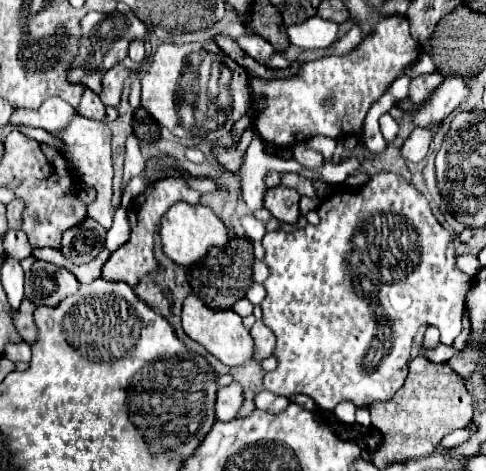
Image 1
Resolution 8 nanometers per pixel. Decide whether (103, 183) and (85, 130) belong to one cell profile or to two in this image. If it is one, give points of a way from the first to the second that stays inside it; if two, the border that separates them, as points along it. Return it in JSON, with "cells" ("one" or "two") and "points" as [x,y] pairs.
{"cells":"one","points":[[93,157]]}

